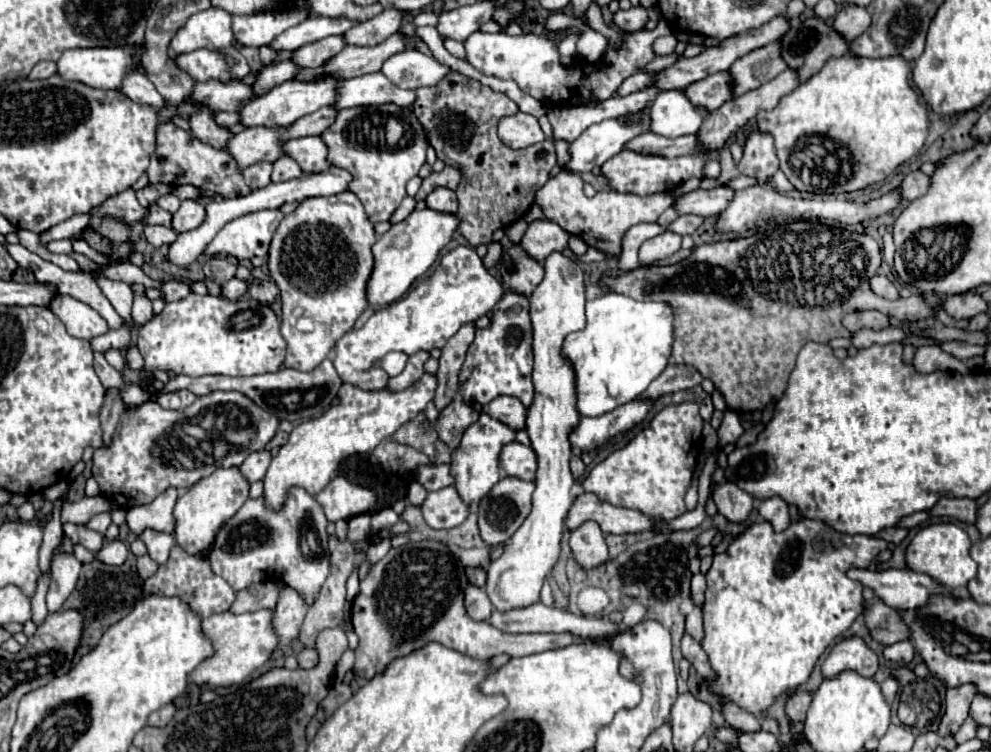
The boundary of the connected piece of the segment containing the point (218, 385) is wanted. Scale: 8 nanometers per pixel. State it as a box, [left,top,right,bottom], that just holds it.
[156,359,342,421]

